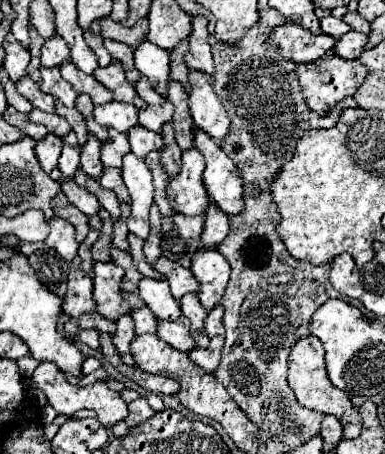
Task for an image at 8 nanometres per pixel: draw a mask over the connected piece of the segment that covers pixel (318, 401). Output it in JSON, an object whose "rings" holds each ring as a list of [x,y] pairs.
{"rings":[[[305,336],[295,342],[295,346],[291,348],[289,360],[287,360],[287,368],[289,368],[287,384],[295,392],[297,402],[309,410],[337,416],[343,426],[343,438],[357,438],[357,434],[361,432],[361,416],[357,414],[355,406],[349,402],[347,394],[343,390],[337,390],[329,382],[329,378],[325,374],[325,366],[323,366],[323,346],[315,336]]]}

